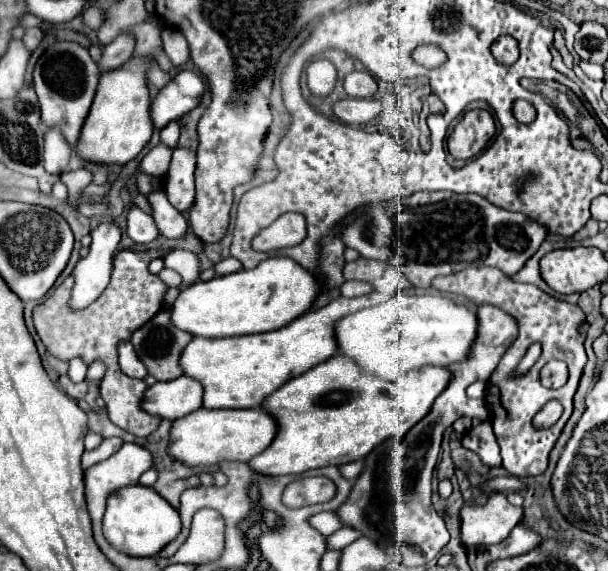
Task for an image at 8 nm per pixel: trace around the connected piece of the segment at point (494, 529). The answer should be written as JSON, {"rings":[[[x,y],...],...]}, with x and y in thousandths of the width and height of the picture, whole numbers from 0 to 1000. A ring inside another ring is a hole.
{"rings":[[[816,863],[803,872],[796,886],[766,886],[757,897],[763,953],[819,953],[862,911],[859,886],[844,886],[827,863]]]}

